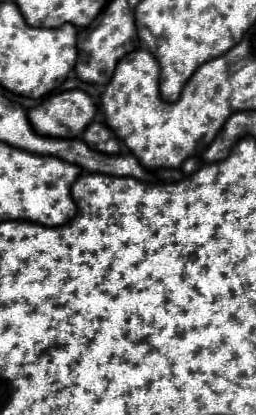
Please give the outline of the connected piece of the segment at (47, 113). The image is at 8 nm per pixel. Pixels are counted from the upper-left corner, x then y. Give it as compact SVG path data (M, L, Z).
M66 90L48 96L42 104L28 112L30 124L42 136L76 138L92 122L96 104L82 90Z

